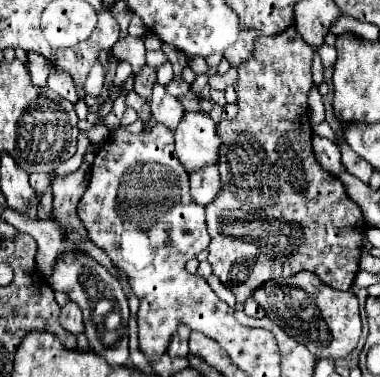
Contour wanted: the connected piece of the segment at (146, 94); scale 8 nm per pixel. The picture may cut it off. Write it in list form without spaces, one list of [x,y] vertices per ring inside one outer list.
[[[144,66],[144,68],[140,70],[140,74],[136,74],[134,92],[150,102],[150,94],[152,94],[152,84],[154,84],[154,80],[156,80],[156,68]]]

